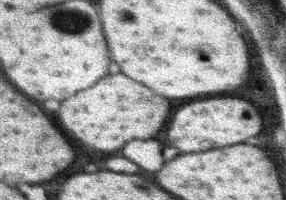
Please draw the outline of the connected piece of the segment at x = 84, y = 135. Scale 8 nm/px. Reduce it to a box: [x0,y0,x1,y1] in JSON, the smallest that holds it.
[57,74,171,152]

